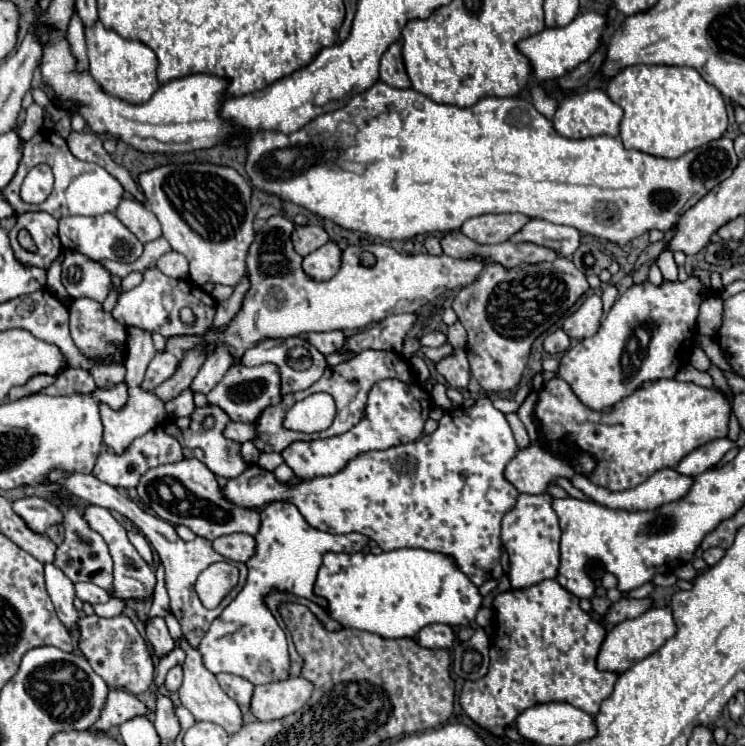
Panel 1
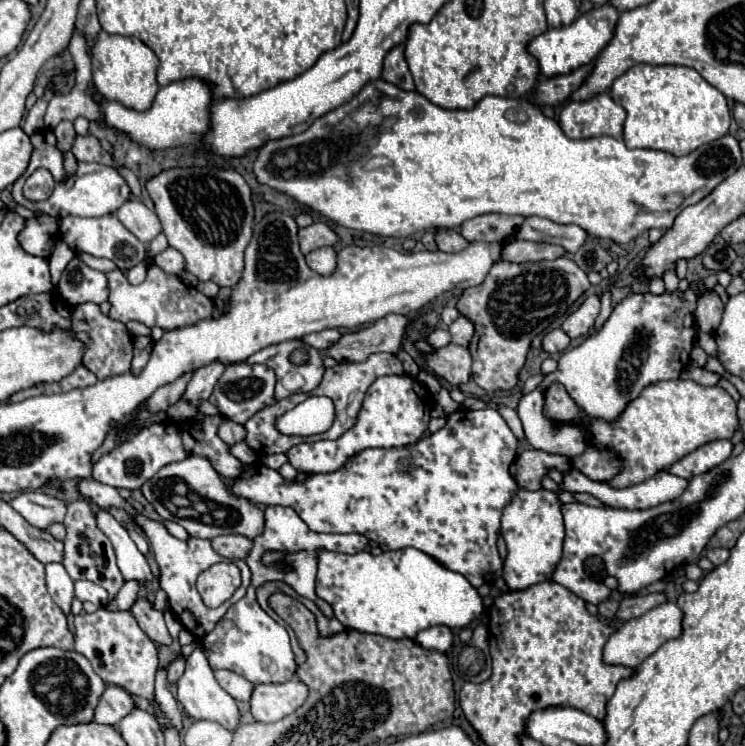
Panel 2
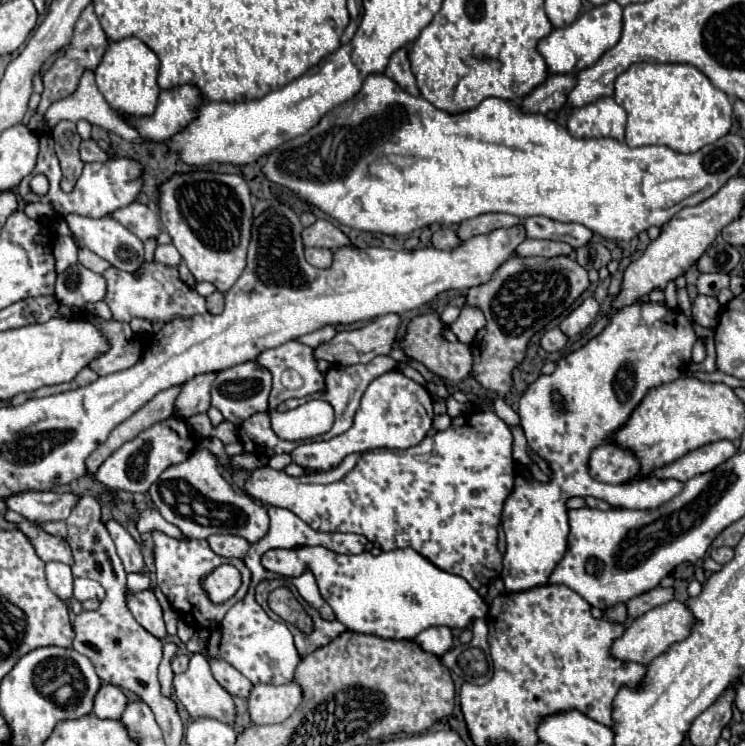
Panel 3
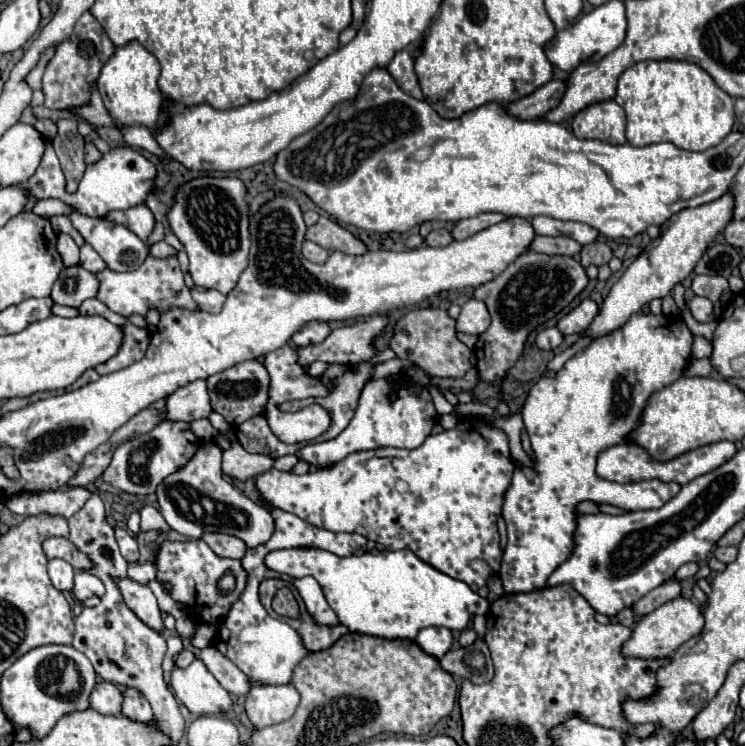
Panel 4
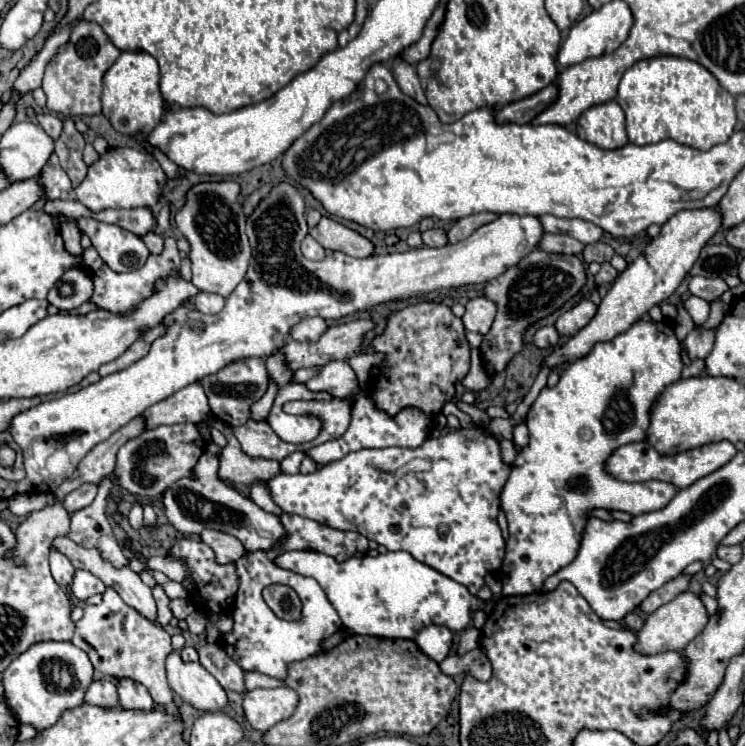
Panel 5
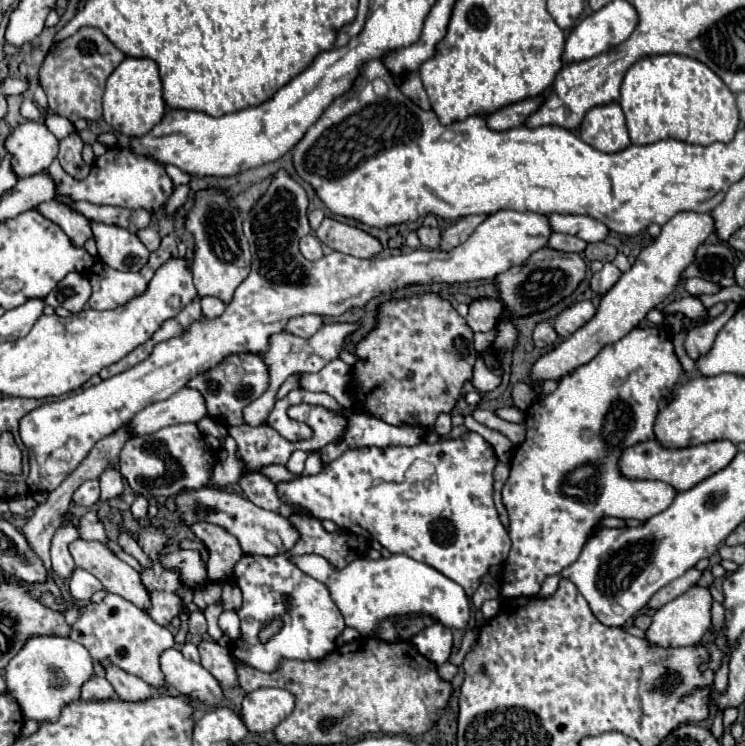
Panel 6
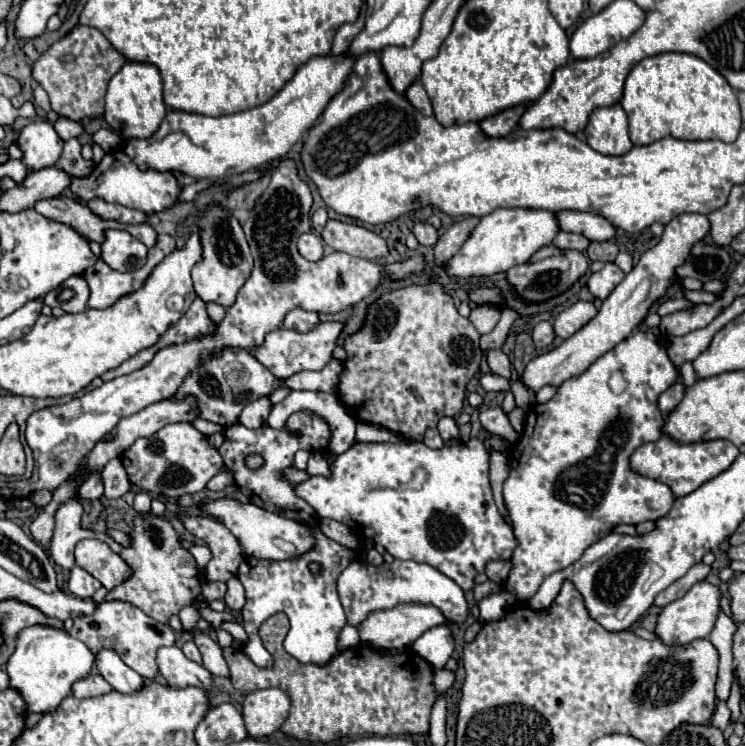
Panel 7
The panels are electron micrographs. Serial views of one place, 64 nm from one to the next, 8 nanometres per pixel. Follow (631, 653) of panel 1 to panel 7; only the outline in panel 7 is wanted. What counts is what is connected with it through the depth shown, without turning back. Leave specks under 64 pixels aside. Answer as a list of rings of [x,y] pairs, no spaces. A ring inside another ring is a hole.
[[[706,580],[694,584],[682,598],[674,600],[660,612],[658,626],[654,632],[664,644],[688,644],[696,638],[708,638],[720,614],[720,598],[722,598],[722,592],[718,586]]]

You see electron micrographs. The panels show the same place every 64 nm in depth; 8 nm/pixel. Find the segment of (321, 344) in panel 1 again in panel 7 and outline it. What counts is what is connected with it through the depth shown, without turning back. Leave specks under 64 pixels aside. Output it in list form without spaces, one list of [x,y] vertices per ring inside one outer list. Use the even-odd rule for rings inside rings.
[[[294,308],[286,314],[284,318],[284,328],[294,328],[294,330],[300,330],[300,332],[308,332],[312,330],[316,324],[318,324],[318,314],[316,312],[308,312],[308,310],[302,310],[302,308]]]

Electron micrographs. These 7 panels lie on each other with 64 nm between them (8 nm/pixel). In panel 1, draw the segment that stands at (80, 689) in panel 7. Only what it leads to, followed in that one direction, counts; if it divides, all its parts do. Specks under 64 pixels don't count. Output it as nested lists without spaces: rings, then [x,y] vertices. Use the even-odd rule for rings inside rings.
[[[110,688],[102,714],[96,720],[94,728],[110,730],[114,726],[120,726],[124,720],[130,720],[132,716],[142,716],[142,714],[146,716],[148,708],[136,696],[132,696],[130,692],[124,692],[124,690]]]

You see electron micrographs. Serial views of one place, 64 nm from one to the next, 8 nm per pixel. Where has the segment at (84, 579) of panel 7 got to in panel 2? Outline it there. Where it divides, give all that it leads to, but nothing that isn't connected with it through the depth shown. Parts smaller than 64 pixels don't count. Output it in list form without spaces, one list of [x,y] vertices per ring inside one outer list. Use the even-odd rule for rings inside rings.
[[[76,580],[76,582],[74,582],[74,594],[76,594],[76,598],[82,600],[82,602],[84,602],[84,600],[90,600],[90,602],[94,602],[94,604],[98,604],[98,606],[108,600],[106,590],[104,590],[102,586],[90,582],[90,580]]]

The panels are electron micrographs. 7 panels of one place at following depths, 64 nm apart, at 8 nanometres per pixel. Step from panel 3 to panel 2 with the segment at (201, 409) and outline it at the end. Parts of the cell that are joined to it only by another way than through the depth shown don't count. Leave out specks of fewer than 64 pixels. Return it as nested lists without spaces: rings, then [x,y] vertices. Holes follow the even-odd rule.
[[[208,364],[208,366],[200,368],[200,372],[194,372],[192,380],[186,386],[186,392],[182,394],[182,400],[188,400],[194,408],[198,408],[202,400],[210,398],[212,388],[214,388],[216,380],[222,376],[224,368],[226,368],[224,364]]]

